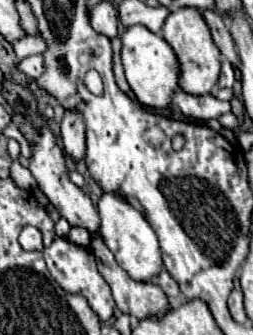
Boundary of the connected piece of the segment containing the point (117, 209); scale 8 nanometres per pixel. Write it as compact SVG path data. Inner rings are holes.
M104 192L98 198L98 212L100 212L100 236L112 250L116 262L134 280L140 280L140 282L154 280L158 272L164 268L164 264L160 258L158 238L152 226L144 220L144 216L130 202L126 202L118 192Z

